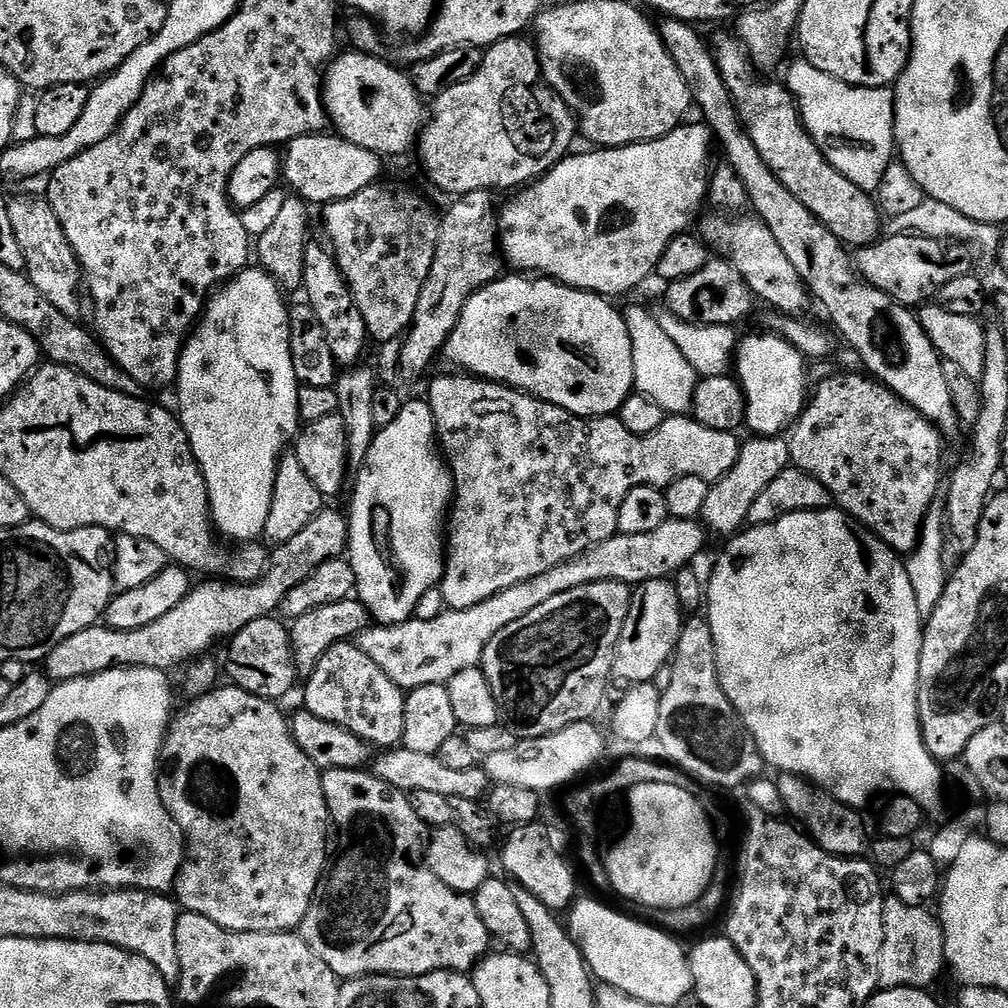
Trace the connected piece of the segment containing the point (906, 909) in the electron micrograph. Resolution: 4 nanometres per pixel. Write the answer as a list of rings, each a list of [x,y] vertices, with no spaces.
[[[888,898],[884,901],[884,941],[882,942],[882,958],[878,958],[878,974],[880,975],[880,988],[923,988],[931,989],[932,983],[940,976],[940,971],[945,971],[946,961],[944,958],[944,931],[940,925],[939,919],[935,915],[931,916],[928,908],[919,908],[918,906],[906,906],[906,902],[895,898]]]

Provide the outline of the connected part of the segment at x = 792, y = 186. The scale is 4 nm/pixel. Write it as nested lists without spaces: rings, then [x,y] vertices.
[[[720,32],[710,40],[712,57],[716,60],[716,66],[722,76],[722,82],[726,84],[726,90],[732,95],[732,101],[736,104],[736,113],[740,115],[740,122],[748,129],[750,142],[754,142],[754,150],[762,154],[762,162],[770,166],[770,170],[834,234],[840,239],[840,243],[852,250],[859,250],[875,244],[881,239],[880,220],[882,213],[877,207],[877,201],[863,188],[859,188],[850,178],[846,178],[841,172],[825,158],[821,145],[817,144],[811,136],[804,130],[804,125],[800,119],[800,109],[796,107],[796,99],[788,91],[783,83],[771,84],[768,80],[759,80],[756,76],[751,76],[754,72],[752,60],[748,57],[747,49],[740,43],[735,35]]]

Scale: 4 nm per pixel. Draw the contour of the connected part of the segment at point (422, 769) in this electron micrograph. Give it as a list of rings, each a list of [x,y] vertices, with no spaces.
[[[397,746],[384,751],[371,761],[370,771],[373,776],[382,778],[386,786],[394,786],[394,790],[402,790],[409,794],[440,794],[450,801],[454,799],[470,799],[477,802],[485,799],[490,788],[490,781],[483,767],[477,766],[470,770],[449,770],[439,758],[439,755],[417,754],[403,746]]]

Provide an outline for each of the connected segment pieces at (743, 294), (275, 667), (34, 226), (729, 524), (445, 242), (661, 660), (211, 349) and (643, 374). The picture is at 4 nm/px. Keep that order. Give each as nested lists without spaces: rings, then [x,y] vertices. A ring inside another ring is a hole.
[[[723,258],[709,259],[708,264],[702,270],[698,270],[698,274],[668,284],[666,290],[668,290],[667,311],[673,312],[679,320],[691,324],[736,326],[743,316],[751,314],[752,304],[754,305],[750,286],[746,286],[742,274],[738,274],[738,270],[734,270],[734,266]]]
[[[275,615],[258,618],[231,637],[228,646],[228,676],[235,687],[263,700],[280,702],[298,681],[296,663],[292,657],[292,637],[283,619]]]
[[[13,199],[8,206],[10,214],[10,226],[14,226],[14,238],[18,238],[18,246],[24,255],[26,265],[26,275],[28,281],[36,287],[44,297],[56,307],[64,316],[73,318],[79,317],[80,296],[76,291],[80,288],[82,281],[82,269],[80,261],[77,260],[74,250],[70,246],[54,210],[48,205],[47,199],[40,200],[15,200]]]
[[[756,436],[745,439],[740,445],[738,462],[722,479],[711,485],[706,494],[706,506],[702,506],[700,516],[706,525],[709,533],[731,538],[745,527],[750,506],[754,506],[754,501],[758,499],[758,494],[782,474],[782,470],[790,467],[790,457],[788,454],[788,440],[780,436]]]
[[[491,191],[475,192],[453,199],[448,213],[440,216],[440,233],[436,243],[434,262],[430,266],[430,274],[426,278],[426,286],[422,286],[422,294],[418,298],[418,306],[414,310],[412,327],[408,329],[400,344],[399,375],[408,380],[416,380],[444,351],[444,343],[452,337],[454,326],[458,326],[458,318],[466,306],[466,302],[479,288],[485,288],[497,279],[496,256],[498,260],[498,208],[492,205]]]
[[[671,579],[651,580],[639,585],[638,598],[630,602],[628,617],[618,638],[612,663],[612,680],[623,686],[651,684],[658,670],[671,661],[685,619],[685,613],[680,610],[675,583]]]
[[[259,266],[245,268],[244,271],[239,272],[236,277],[223,285],[212,299],[207,301],[198,327],[187,337],[184,348],[180,351],[180,369],[176,373],[176,383],[174,385],[174,392],[180,395],[178,419],[181,426],[184,427],[184,433],[192,447],[196,465],[202,470],[204,481],[208,486],[208,505],[211,519],[221,533],[224,531],[226,535],[233,536],[236,540],[252,540],[255,536],[257,538],[263,537],[266,518],[270,518],[270,502],[274,496],[276,467],[280,465],[281,456],[285,455],[287,448],[284,447],[287,444],[289,447],[293,443],[294,437],[302,428],[302,421],[298,414],[298,394],[302,385],[290,366],[292,358],[292,335],[290,334],[290,322],[288,321],[290,308],[289,305],[284,305],[283,295],[285,296],[285,293],[280,285],[263,268]]]
[[[625,307],[622,315],[626,322],[626,330],[630,334],[630,346],[634,354],[635,391],[656,402],[665,414],[691,413],[694,390],[698,383],[694,366],[690,366],[682,350],[678,350],[678,346],[674,346],[674,342],[666,338],[653,313],[648,313],[644,308]]]

